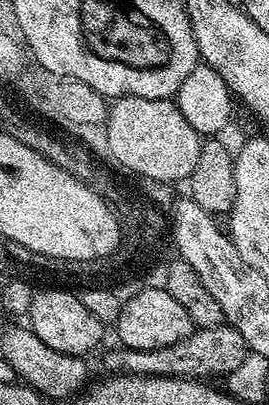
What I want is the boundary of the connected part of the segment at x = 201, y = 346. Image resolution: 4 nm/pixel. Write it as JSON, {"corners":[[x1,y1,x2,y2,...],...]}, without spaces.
{"corners":[[228,325,213,326,203,330,195,329,194,333,184,336,176,344,168,344,168,348,152,348,151,350,128,350,117,348,106,354,107,371,119,374,135,374,136,376,164,376,165,378,196,378,199,380,225,379,248,353,244,344,244,336,236,332,236,328]]}

